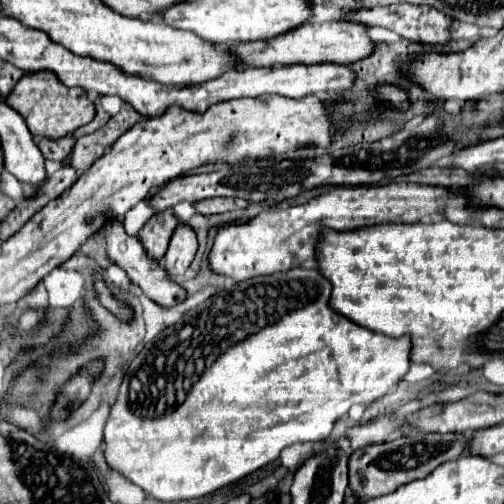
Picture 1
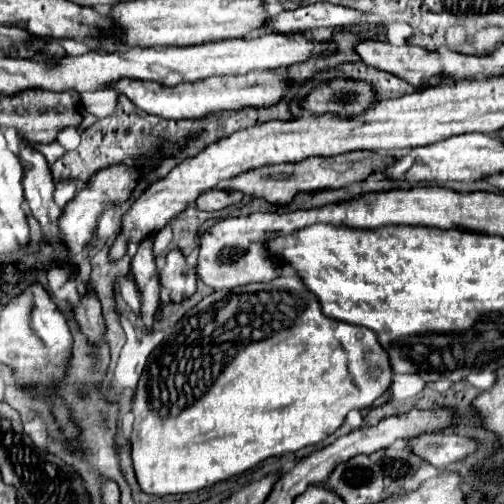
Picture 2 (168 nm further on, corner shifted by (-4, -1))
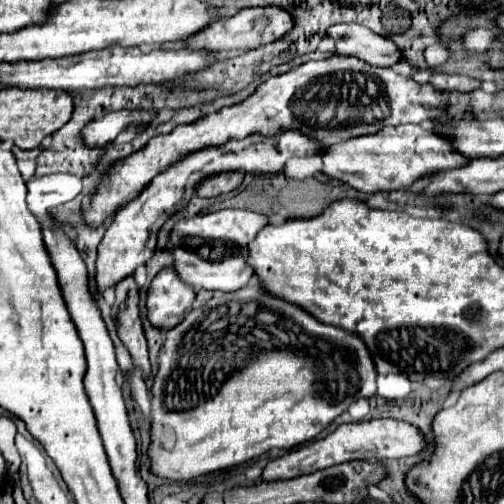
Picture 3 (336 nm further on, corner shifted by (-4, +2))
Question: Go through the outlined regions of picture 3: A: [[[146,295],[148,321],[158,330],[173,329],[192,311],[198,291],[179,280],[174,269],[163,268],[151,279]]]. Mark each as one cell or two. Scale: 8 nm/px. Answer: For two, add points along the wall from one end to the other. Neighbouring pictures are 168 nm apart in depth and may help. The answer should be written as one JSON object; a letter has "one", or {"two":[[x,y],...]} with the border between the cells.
{"A":"one"}

